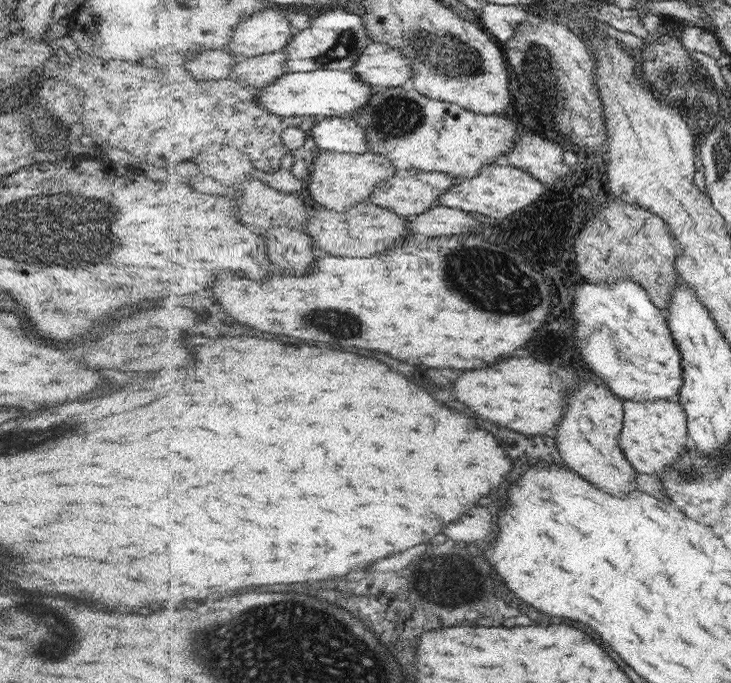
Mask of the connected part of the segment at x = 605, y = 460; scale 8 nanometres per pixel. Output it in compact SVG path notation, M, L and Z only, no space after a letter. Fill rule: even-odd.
M594 377L578 379L576 387L568 393L564 415L556 426L560 430L556 430L554 438L560 456L572 470L613 495L624 495L628 491L638 490L638 485L634 482L638 472L634 470L633 464L626 458L621 443L618 442L618 433L622 433L624 420L623 399Z

